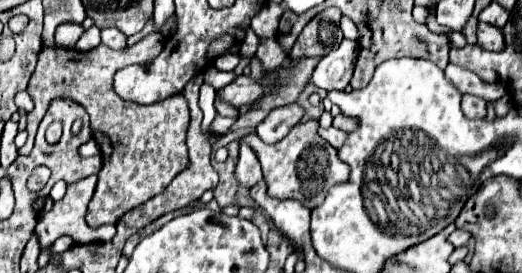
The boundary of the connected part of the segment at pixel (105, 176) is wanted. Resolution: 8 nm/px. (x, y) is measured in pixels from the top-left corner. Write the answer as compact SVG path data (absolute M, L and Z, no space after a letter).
M154 32L134 46L126 46L124 50L110 50L108 46L100 44L90 52L58 46L42 48L40 52L38 66L28 84L28 94L34 100L34 110L28 112L28 142L18 152L30 154L38 124L42 122L52 100L70 98L72 102L84 106L84 110L90 114L92 136L102 150L102 170L98 172L98 186L86 214L86 222L90 228L116 224L124 216L124 212L160 194L190 162L186 148L190 108L182 94L178 94L176 98L166 98L164 102L140 106L136 102L124 102L112 90L116 70L128 64L142 64L146 60L152 60L162 50L162 44L162 34Z

